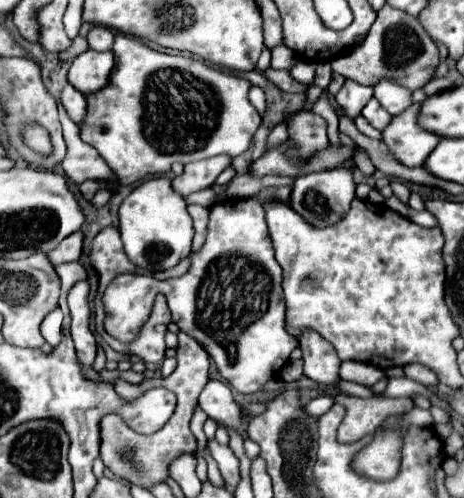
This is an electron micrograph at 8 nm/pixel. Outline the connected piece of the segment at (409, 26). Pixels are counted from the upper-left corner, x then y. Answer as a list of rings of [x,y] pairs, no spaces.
[[[385,4],[373,22],[363,46],[353,48],[331,60],[333,72],[353,78],[361,84],[377,84],[381,78],[395,78],[401,86],[417,90],[425,86],[439,64],[439,50],[419,20],[403,10]]]

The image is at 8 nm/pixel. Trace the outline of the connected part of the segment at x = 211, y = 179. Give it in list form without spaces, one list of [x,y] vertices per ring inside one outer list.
[[[215,156],[209,160],[197,160],[191,164],[185,164],[185,172],[181,176],[173,178],[173,188],[187,196],[205,188],[211,188],[217,180],[217,176],[231,164],[229,156]]]

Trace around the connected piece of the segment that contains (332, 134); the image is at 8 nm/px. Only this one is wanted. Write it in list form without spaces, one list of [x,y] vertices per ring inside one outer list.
[[[327,90],[321,94],[321,98],[317,100],[317,104],[313,106],[313,112],[317,112],[319,116],[323,116],[327,120],[327,124],[329,124],[329,142],[333,146],[339,146],[341,144],[339,138],[337,138],[337,124],[339,124],[339,120],[337,120],[333,104],[329,102],[329,92]]]

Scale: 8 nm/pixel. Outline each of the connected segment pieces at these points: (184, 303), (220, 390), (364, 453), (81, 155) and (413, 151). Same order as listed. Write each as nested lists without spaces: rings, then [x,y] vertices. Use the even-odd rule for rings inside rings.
[[[257,198],[227,202],[223,200],[211,208],[207,240],[199,252],[191,254],[191,268],[187,270],[187,274],[159,282],[159,292],[169,298],[173,322],[181,328],[181,332],[193,336],[199,344],[203,344],[207,354],[217,364],[221,378],[227,380],[237,392],[253,394],[267,380],[279,376],[279,372],[289,362],[289,354],[297,348],[297,340],[285,330],[285,302],[281,282],[283,272],[279,262],[275,260],[261,202]]]
[[[211,380],[199,396],[199,406],[203,412],[213,418],[217,424],[237,430],[241,424],[241,408],[233,400],[231,390],[219,380]]]
[[[377,430],[373,442],[355,456],[355,470],[379,482],[391,480],[399,470],[399,450],[401,434],[395,434],[393,430]]]
[[[61,102],[57,106],[59,106],[61,124],[63,124],[63,136],[65,136],[65,142],[67,142],[67,156],[61,162],[67,178],[75,184],[83,184],[85,180],[103,180],[103,178],[109,178],[109,176],[113,180],[117,180],[111,174],[111,168],[97,154],[97,150],[91,148],[85,142],[81,142],[79,132],[77,132],[77,124],[69,118],[69,114],[61,106]]]
[[[413,104],[411,108],[395,116],[383,130],[383,140],[389,146],[391,154],[411,168],[423,166],[425,158],[441,140],[437,138],[437,134],[427,134],[429,130],[421,130],[421,126],[417,126],[417,110],[421,110],[421,104]]]

